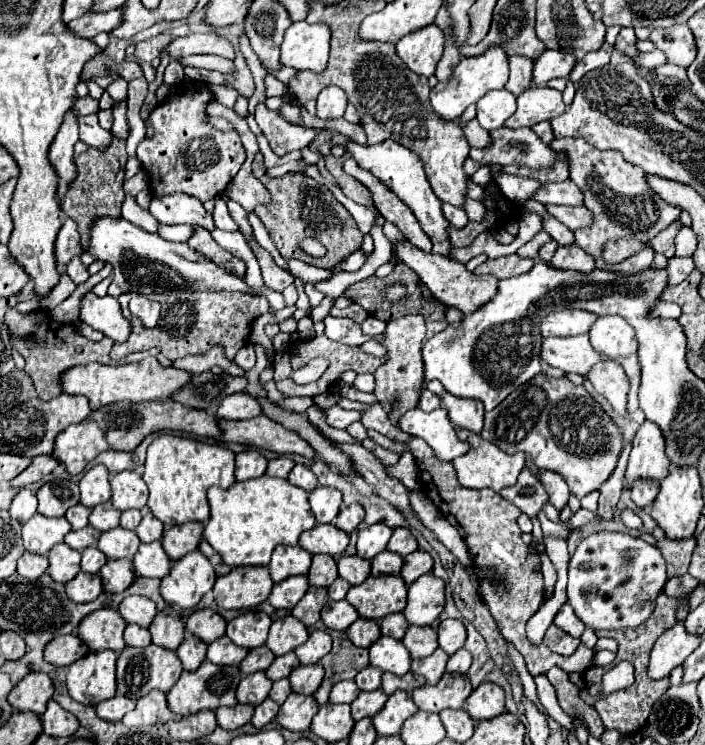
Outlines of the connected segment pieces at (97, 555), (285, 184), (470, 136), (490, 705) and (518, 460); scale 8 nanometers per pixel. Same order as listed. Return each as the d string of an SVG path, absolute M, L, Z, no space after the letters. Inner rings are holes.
M97 546L85 548L83 550L83 558L81 558L81 570L89 572L89 574L97 574L105 562L107 562L107 558Z
M258 152L255 156L255 162L252 163L253 174L257 176L257 180L261 180L261 184L265 184L265 188L271 194L271 204L265 206L257 206L255 214L261 218L261 222L265 224L269 236L273 238L275 246L279 248L281 256L285 260L289 258L297 258L303 260L311 266L319 266L319 268L333 268L337 266L341 260L345 260L349 254L353 254L355 250L361 248L363 236L357 230L355 220L351 218L351 214L333 198L333 194L317 184L315 180L303 176L303 174L285 174L283 178L267 178L263 155ZM305 236L313 236L317 240L323 242L323 246L327 248L327 254L323 258L313 258L307 256L305 252L299 250L299 240Z
M471 120L471 122L463 128L463 134L465 134L467 142L469 142L473 148L485 148L485 146L489 146L491 136L489 136L489 132L485 132L485 130L477 124L477 120Z
M493 682L481 684L465 702L465 710L475 720L491 720L505 712L505 692Z
M457 428L457 436L463 442L469 442L469 452L465 452L463 456L459 456L457 460L451 462L461 486L465 486L465 488L491 488L491 490L499 492L501 488L513 486L517 482L519 472L525 468L525 454L523 452L509 456L509 454L501 452L495 444L489 444L487 440L483 440L479 434L473 434L473 432L461 430L461 428Z

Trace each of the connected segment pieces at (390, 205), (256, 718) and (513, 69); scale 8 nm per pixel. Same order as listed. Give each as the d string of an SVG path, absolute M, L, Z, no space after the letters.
M353 158L345 160L343 170L345 174L353 176L355 180L359 180L369 188L369 192L373 194L373 204L385 220L393 222L413 246L417 246L423 252L431 252L431 240L421 230L413 212L383 182L379 182L371 172L365 172Z
M267 698L263 704L259 704L259 706L255 708L255 714L253 714L251 724L253 724L255 728L263 728L265 724L269 724L269 722L275 718L277 710L279 710L279 704L273 702L271 698Z
M511 56L509 58L509 82L505 84L505 90L519 96L523 90L531 88L531 72L533 72L533 60L523 56Z

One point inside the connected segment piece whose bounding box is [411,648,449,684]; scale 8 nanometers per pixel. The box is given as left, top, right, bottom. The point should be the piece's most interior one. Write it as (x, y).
(432, 667)

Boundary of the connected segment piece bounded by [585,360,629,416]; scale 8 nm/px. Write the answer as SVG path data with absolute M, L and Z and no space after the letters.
M601 360L593 366L593 372L589 372L589 376L585 376L593 388L603 394L611 406L619 412L619 414L627 414L625 406L627 406L627 392L629 392L629 380L623 372L623 368L613 362L613 360Z

